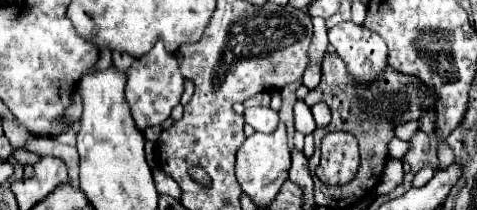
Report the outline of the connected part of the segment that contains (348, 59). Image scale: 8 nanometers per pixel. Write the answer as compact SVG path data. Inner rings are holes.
M341 22L329 30L329 42L345 62L349 76L361 86L371 86L387 68L385 40L365 26Z

